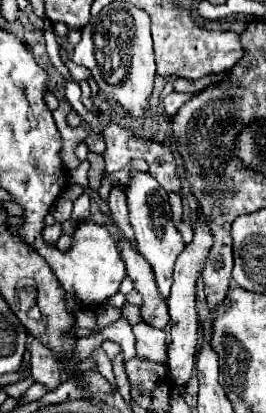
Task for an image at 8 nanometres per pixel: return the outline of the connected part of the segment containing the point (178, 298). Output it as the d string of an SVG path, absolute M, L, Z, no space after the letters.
M198 213L198 221L194 225L194 239L190 245L184 247L180 257L176 259L174 267L174 285L172 293L168 297L168 311L170 311L170 323L172 323L172 341L168 345L168 367L170 367L170 377L174 385L186 387L192 371L194 371L194 357L196 357L196 345L198 345L198 313L196 313L196 281L198 275L204 269L208 251L214 243L210 227L204 223L204 215Z

